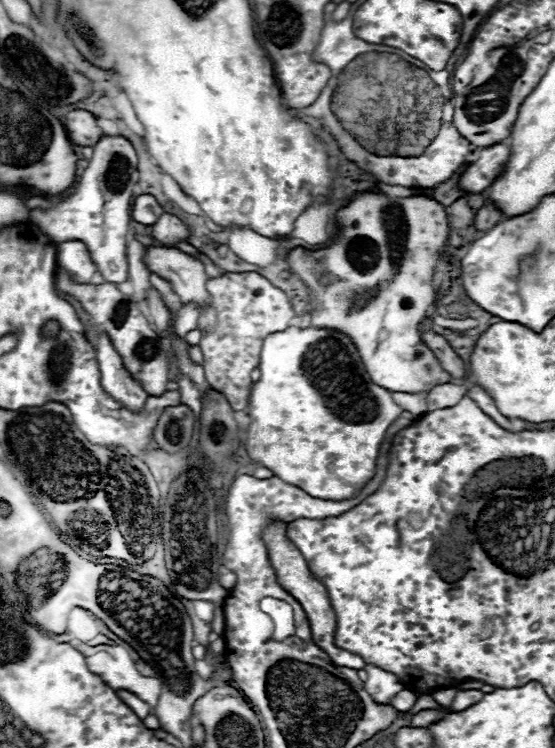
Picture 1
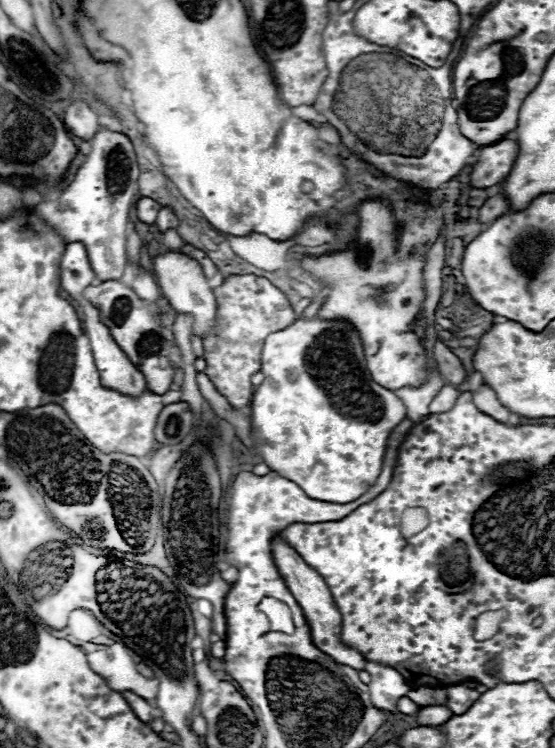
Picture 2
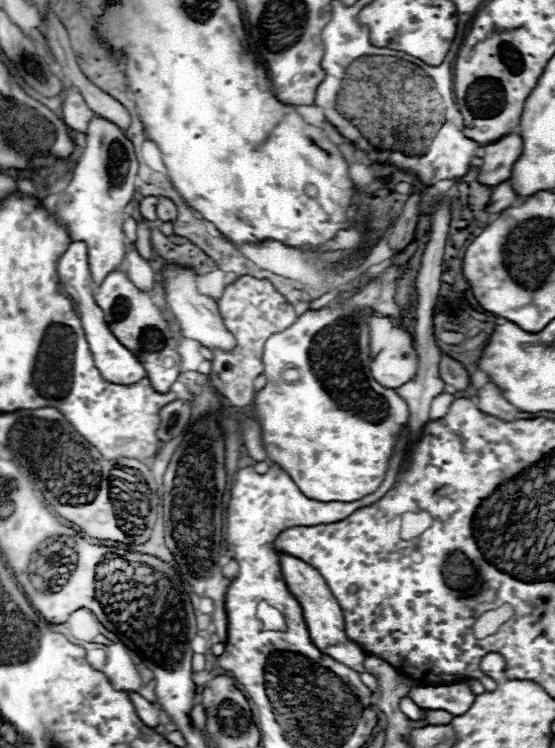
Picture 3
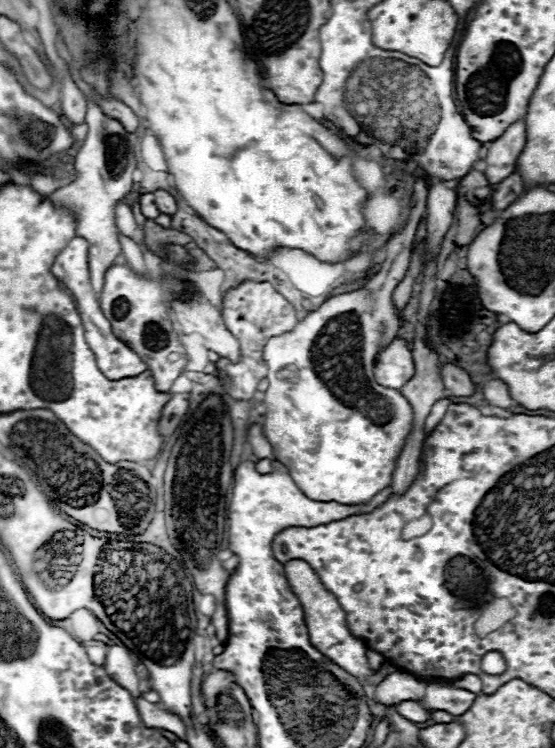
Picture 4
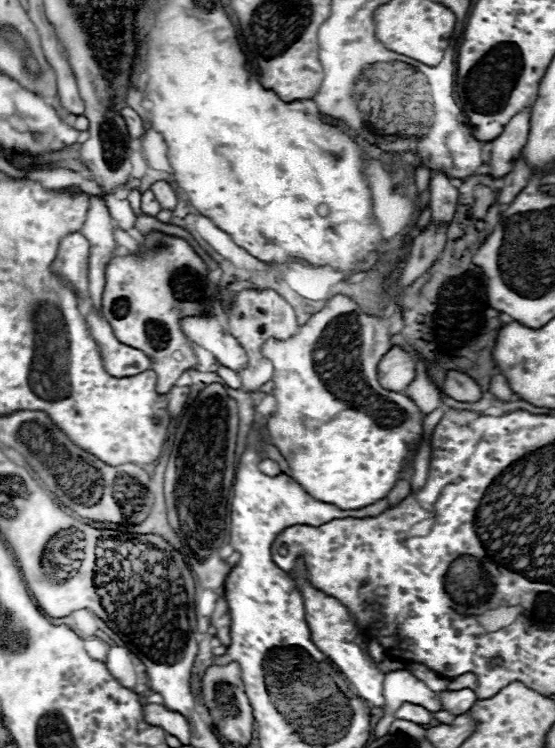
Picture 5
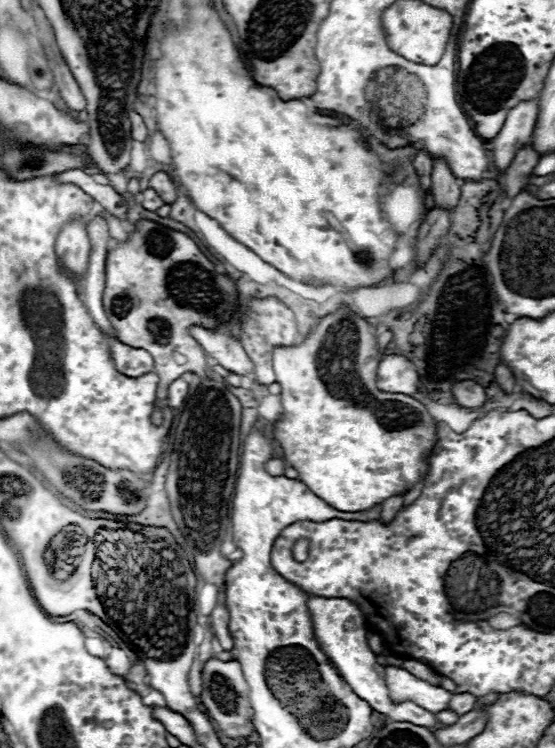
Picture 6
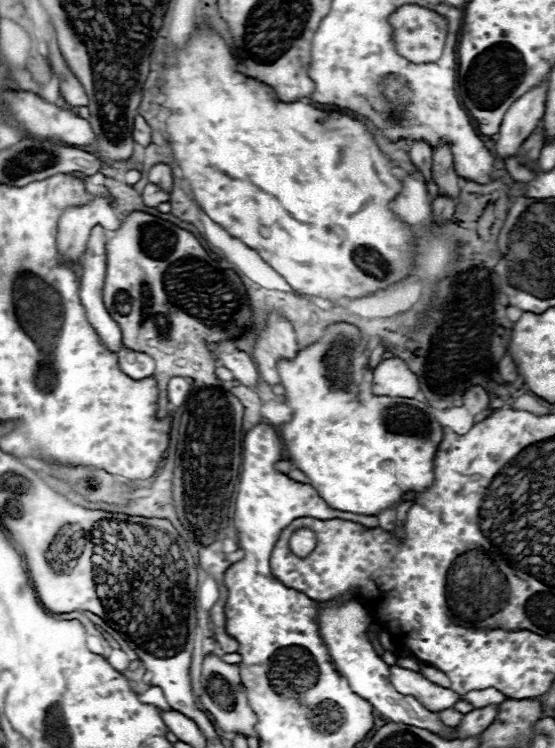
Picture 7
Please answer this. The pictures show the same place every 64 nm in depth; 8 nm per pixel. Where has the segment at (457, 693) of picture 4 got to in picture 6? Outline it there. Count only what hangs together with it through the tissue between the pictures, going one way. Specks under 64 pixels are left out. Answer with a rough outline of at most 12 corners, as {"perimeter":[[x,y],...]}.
{"perimeter":[[454,694],[450,710],[464,714],[476,708],[472,694]]}

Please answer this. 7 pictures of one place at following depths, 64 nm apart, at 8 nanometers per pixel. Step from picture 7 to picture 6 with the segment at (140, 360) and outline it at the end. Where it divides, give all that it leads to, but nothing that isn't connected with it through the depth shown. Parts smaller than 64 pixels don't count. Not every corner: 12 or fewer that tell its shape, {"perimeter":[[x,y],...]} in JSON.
{"perimeter":[[112,338],[112,358],[118,372],[130,378],[154,370],[154,360],[140,348]]}

